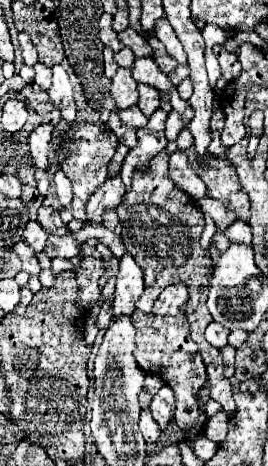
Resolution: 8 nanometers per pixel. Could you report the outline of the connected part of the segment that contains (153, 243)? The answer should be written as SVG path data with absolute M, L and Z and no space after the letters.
M165 151L157 153L149 161L147 171L137 171L131 189L127 193L127 201L117 207L117 215L123 227L123 243L129 255L143 267L145 273L145 291L137 301L137 309L151 311L153 301L159 297L161 289L171 283L185 283L189 289L189 301L186 303L186 316L189 322L191 339L198 346L198 353L203 357L207 367L207 387L211 399L223 405L223 409L233 415L235 401L231 397L233 387L231 381L223 375L223 359L219 351L206 341L205 327L211 323L211 313L205 305L209 293L209 277L211 277L211 257L201 249L199 237L203 231L203 213L197 209L195 201L181 189L177 189L168 177L169 155Z

